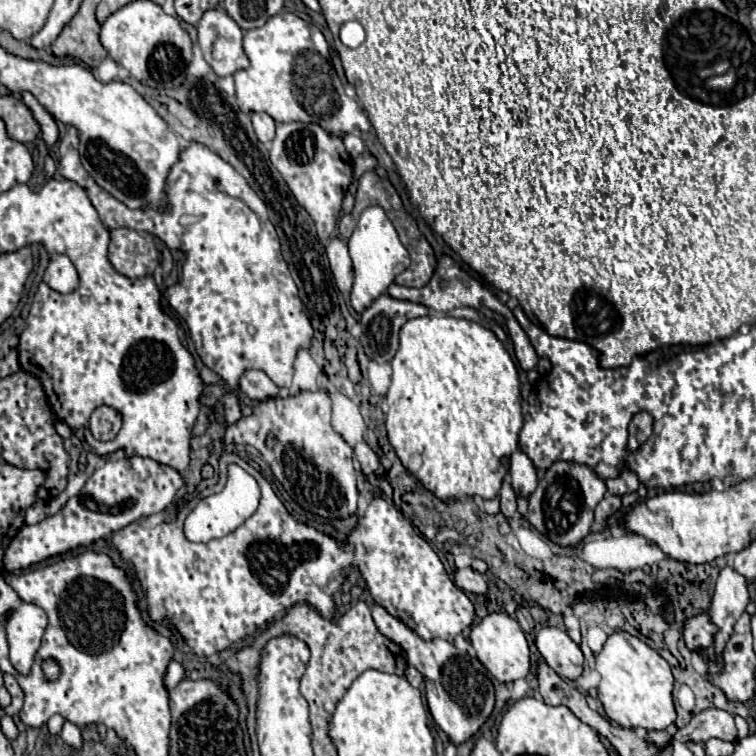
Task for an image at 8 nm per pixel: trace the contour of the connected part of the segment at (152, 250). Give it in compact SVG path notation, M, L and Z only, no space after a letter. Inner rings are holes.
M129 228L111 230L109 260L115 270L129 278L143 278L153 274L159 264L159 252L151 238Z

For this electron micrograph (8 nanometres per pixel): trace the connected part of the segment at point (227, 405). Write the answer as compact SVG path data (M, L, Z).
M227 394L223 400L223 408L225 408L225 420L227 424L233 424L241 418L241 412L239 412L239 402L237 402L237 396L235 394Z

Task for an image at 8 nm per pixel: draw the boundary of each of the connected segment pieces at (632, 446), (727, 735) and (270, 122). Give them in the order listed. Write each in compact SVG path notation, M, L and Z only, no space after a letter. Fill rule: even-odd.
M647 412L635 414L635 418L629 424L629 444L627 444L627 450L629 452L639 450L647 442L647 438L651 436L651 428L653 428L653 418Z
M709 708L693 716L693 720L681 728L675 734L675 740L683 742L707 742L709 738L721 738L721 740L737 740L737 728L735 720L729 712L721 708Z
M265 112L251 114L251 120L253 120L253 128L255 128L257 138L261 142L269 144L275 138L275 120L269 114L265 114Z

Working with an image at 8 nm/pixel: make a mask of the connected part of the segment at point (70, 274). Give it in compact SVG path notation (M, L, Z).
M59 254L57 258L51 258L51 262L43 274L43 282L61 294L67 294L77 288L79 276L77 276L73 262L67 256Z

